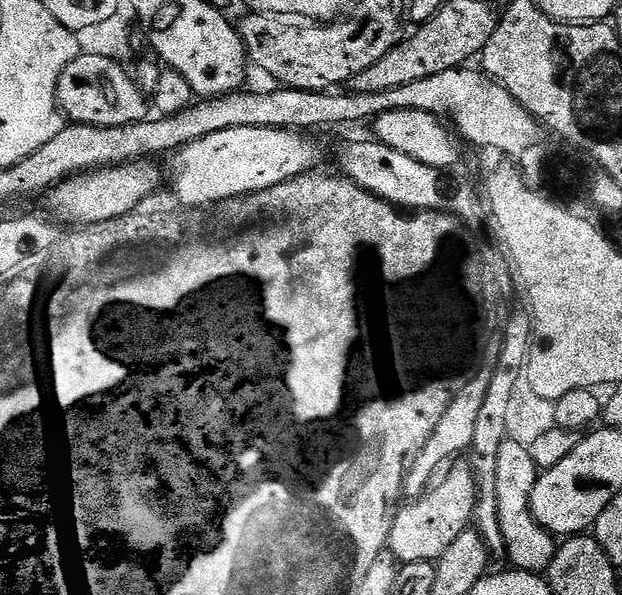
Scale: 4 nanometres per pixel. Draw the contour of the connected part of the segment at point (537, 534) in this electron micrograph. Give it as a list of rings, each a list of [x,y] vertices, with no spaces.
[[[507,439],[501,445],[501,453],[497,457],[497,505],[499,506],[499,524],[501,525],[501,537],[503,538],[503,551],[511,558],[510,566],[516,571],[533,571],[536,573],[546,572],[551,566],[555,549],[557,546],[556,536],[546,531],[533,517],[531,512],[531,494],[535,483],[540,477],[539,466],[533,461],[531,448],[525,444],[518,444],[517,441]]]

